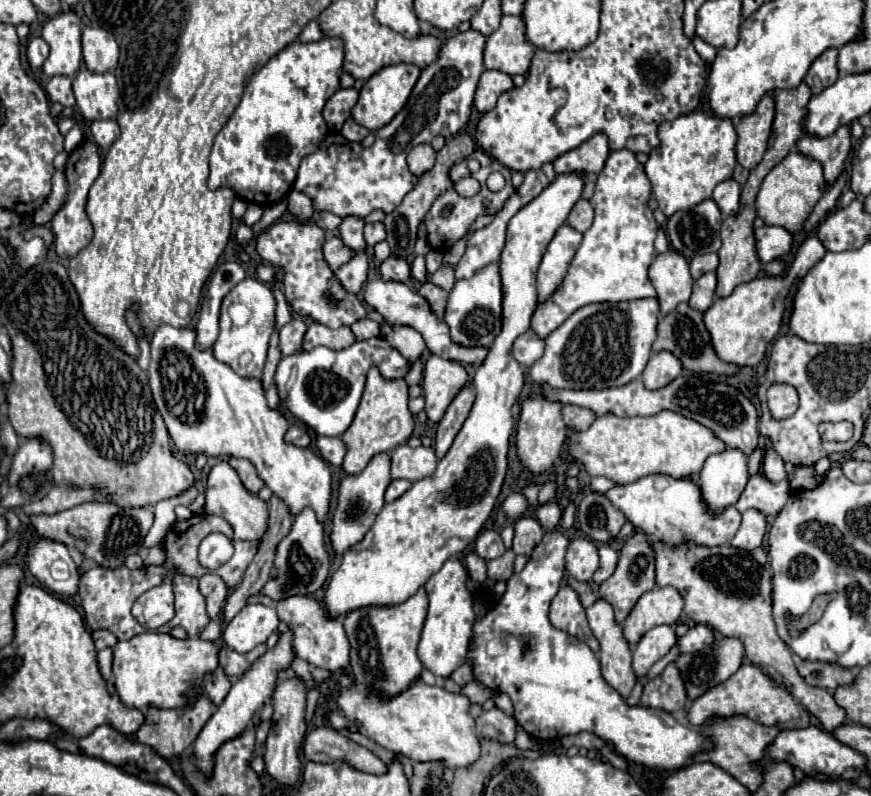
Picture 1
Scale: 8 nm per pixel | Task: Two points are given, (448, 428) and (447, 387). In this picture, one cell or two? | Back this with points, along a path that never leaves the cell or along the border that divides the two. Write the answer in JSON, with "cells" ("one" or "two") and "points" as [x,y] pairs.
{"cells":"two","points":[[437,424],[443,420],[453,399],[469,385]]}

